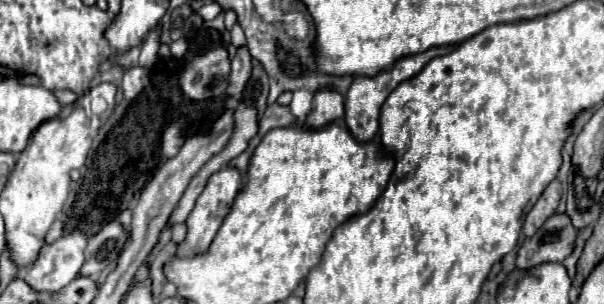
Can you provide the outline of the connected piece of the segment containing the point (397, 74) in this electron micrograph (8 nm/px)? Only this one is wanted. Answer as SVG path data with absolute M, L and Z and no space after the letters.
M431 48L427 52L421 52L421 54L413 54L413 56L405 56L401 60L397 60L397 64L391 68L391 70L385 70L373 78L367 78L367 76L357 76L345 96L345 124L347 128L351 130L351 134L359 140L359 142L367 142L367 140L373 140L379 132L379 114L381 114L381 106L383 102L387 100L387 96L405 80L413 78L431 58L439 56L439 54L445 54L449 52L451 48Z

